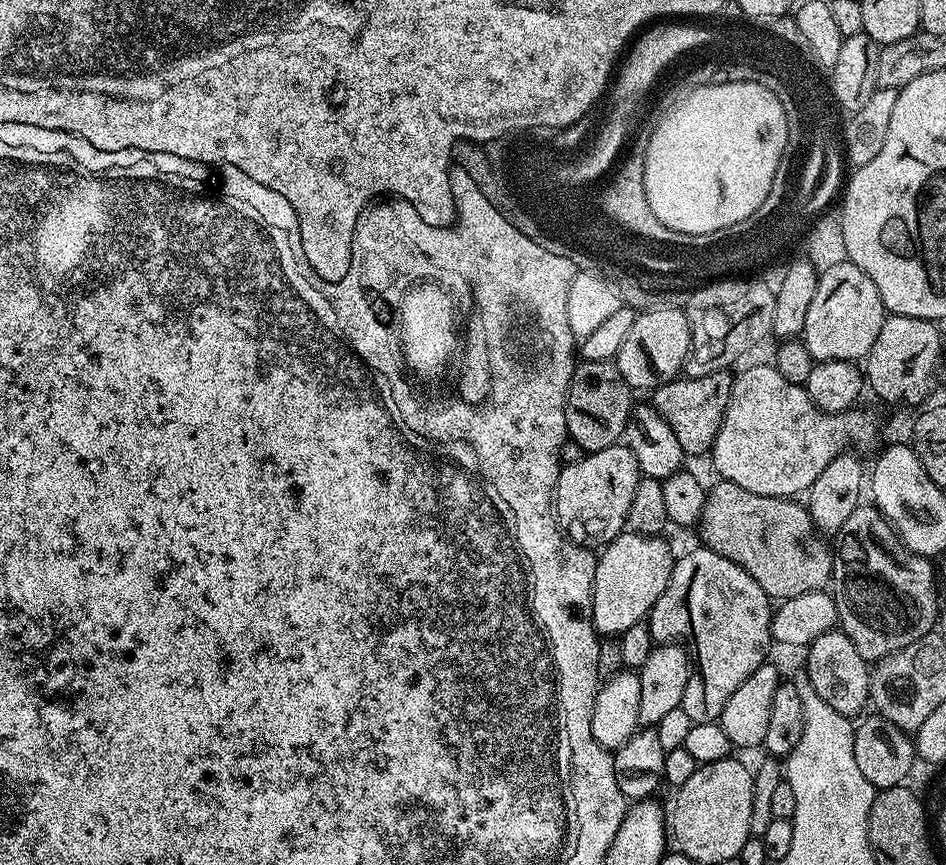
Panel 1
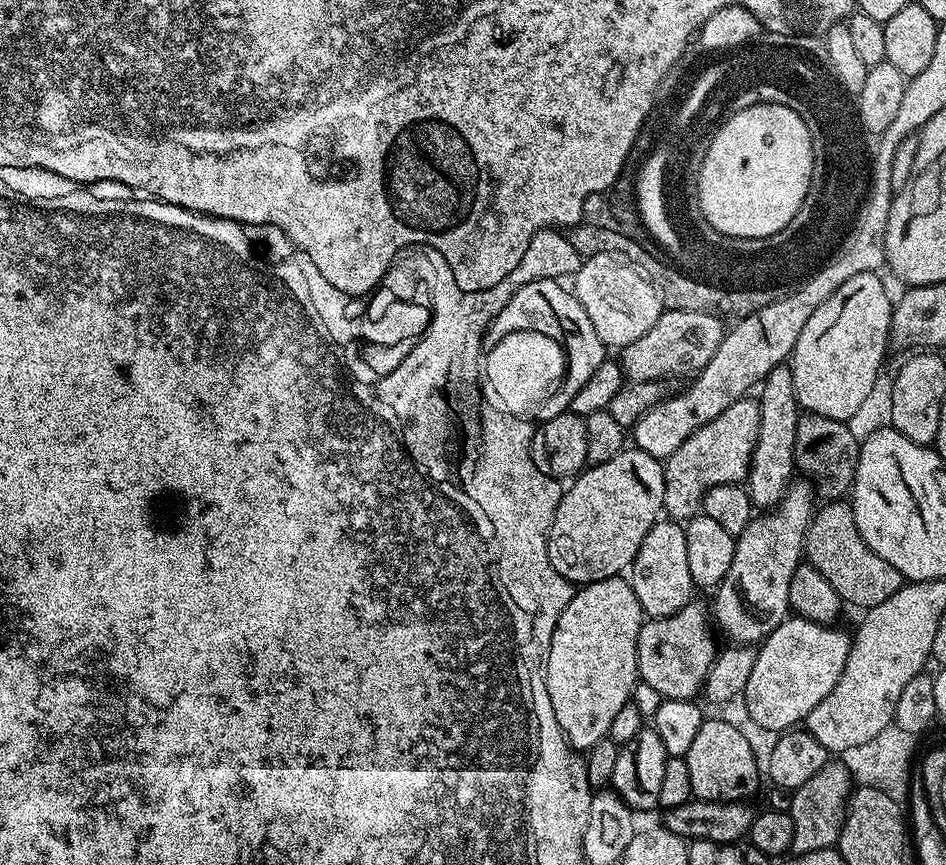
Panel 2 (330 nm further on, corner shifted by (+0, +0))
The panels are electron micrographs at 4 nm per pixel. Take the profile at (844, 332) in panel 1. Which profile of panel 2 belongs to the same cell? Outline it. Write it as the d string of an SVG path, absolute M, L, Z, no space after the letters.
M867 272L854 274L850 282L842 282L842 286L838 286L838 290L834 290L834 294L830 294L830 298L826 298L826 302L822 302L814 314L810 314L806 326L802 326L802 334L798 334L798 342L790 357L794 394L804 412L846 422L858 410L873 389L875 380L882 375L880 367L890 349L893 307L893 302L886 298L881 277L877 273Z

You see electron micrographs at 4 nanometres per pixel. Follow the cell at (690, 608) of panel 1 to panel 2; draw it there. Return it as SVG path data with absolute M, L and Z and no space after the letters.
M699 602L682 606L673 616L645 619L638 634L639 679L643 683L645 680L660 698L690 700L699 697L718 651L712 632L714 624L709 609Z

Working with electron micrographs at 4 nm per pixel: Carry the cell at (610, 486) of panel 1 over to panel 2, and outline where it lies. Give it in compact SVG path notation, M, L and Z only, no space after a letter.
M630 446L620 451L614 458L582 470L571 481L572 486L561 495L558 510L548 537L548 560L558 574L583 586L594 581L621 575L627 571L637 556L643 538L663 513L665 500L665 472L663 461L646 454L640 448Z

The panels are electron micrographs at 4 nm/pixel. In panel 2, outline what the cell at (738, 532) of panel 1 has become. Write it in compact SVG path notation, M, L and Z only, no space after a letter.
M843 499L819 505L808 526L808 535L804 538L804 551L807 563L812 564L814 570L818 570L822 578L826 578L830 586L834 586L834 590L838 590L841 601L845 605L853 604L859 610L867 610L878 606L878 602L886 602L886 598L890 598L890 594L898 594L898 590L906 582L902 573L894 570L894 566L890 566L886 558L870 550L854 522L851 503Z

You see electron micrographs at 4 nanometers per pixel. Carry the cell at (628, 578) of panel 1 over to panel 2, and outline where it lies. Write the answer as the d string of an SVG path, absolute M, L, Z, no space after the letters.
M619 575L608 577L602 581L594 581L583 585L573 596L566 606L566 610L562 610L562 614L556 623L556 629L552 635L552 641L548 647L548 655L544 666L544 681L546 682L546 690L550 694L550 706L554 706L554 714L558 726L564 732L564 737L568 743L577 750L589 750L594 747L598 741L608 736L610 730L610 722L614 722L614 718L618 715L618 710L622 710L622 706L628 704L632 699L632 691L638 685L638 634L643 626L646 617L642 606L638 602L638 598L634 594L631 583L627 579L621 578Z

